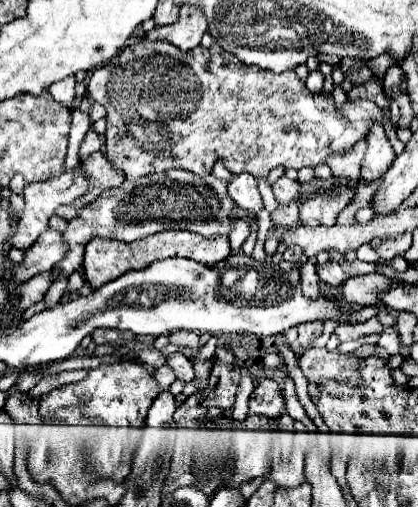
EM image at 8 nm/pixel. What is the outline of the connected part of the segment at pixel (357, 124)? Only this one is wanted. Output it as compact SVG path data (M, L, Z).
M137 38L117 58L113 58L109 66L101 66L91 72L87 94L107 110L105 156L123 172L125 180L133 182L141 176L173 168L207 176L217 160L221 160L231 174L247 172L255 178L267 178L277 166L299 170L303 166L321 164L331 154L349 150L365 136L369 124L381 116L381 108L369 100L345 100L341 108L333 108L335 102L331 94L309 92L305 82L299 80L293 70L277 74L273 70L245 66L217 42L206 49L206 64L201 62L203 58L195 50L191 50L189 56L167 42L147 44Z

